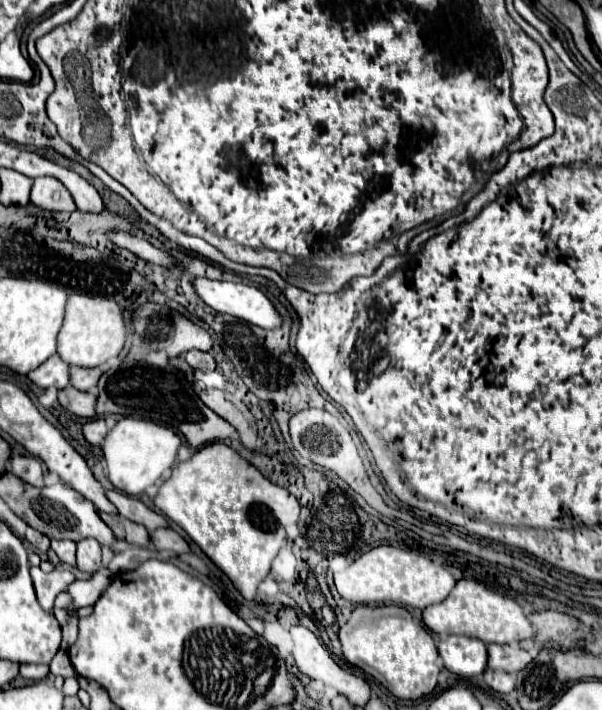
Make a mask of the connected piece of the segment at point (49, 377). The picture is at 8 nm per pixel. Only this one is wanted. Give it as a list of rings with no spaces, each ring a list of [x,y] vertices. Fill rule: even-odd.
[[[53,355],[45,363],[41,363],[37,369],[33,369],[29,373],[29,379],[43,389],[47,387],[65,389],[69,385],[69,365],[63,359],[59,359],[59,355]]]

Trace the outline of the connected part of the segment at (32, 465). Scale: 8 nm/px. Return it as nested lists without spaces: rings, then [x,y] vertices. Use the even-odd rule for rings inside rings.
[[[11,455],[11,473],[21,477],[25,483],[35,485],[35,487],[43,487],[43,471],[41,471],[41,463],[35,457],[29,455]]]

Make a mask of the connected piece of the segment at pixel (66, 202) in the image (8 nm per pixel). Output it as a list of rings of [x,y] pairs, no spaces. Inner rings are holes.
[[[37,177],[31,189],[31,203],[49,211],[75,211],[75,201],[59,179]]]

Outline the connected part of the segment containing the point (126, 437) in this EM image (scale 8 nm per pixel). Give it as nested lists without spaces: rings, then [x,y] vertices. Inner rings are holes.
[[[123,417],[109,431],[109,435],[101,445],[107,461],[109,481],[127,495],[141,495],[147,487],[155,485],[169,467],[173,467],[179,445],[181,445],[181,439],[171,429],[157,425],[153,421]]]

